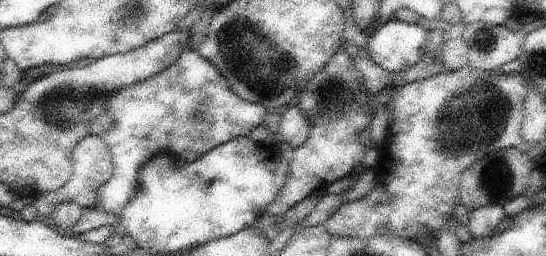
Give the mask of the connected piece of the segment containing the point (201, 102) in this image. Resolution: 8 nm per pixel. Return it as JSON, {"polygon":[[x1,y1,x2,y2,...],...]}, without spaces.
{"polygon":[[191,46,184,50,177,62,174,62,160,74,154,74,146,80,139,80,122,90,116,90,116,95,108,98,104,112,112,118,112,128,102,134,102,139,112,152,114,174,108,178,108,183,102,184,96,202,88,206,90,210,97,210,121,217,128,202,140,186,140,172,144,166,154,160,158,154,172,154,172,158,182,158,184,162,194,162,201,155,213,150,220,144,225,144,237,137,249,137,253,129,262,125,266,111,260,104,252,104,242,100,226,82,226,78,212,66,212,62,200,56]]}

